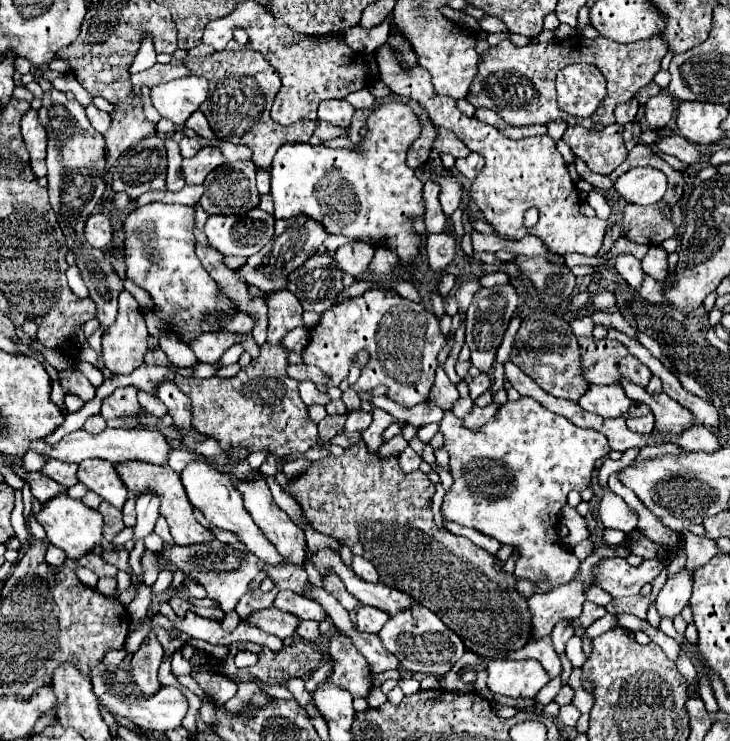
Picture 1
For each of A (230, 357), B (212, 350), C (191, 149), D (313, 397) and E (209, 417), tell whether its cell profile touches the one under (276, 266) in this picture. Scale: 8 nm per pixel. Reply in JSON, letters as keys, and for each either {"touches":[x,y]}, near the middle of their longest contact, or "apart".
{"A":"apart","B":"apart","C":"apart","D":"apart","E":{"touches":[274,292]}}

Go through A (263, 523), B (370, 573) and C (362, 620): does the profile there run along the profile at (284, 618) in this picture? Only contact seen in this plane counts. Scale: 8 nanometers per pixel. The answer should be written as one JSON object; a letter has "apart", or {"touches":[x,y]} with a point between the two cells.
{"A":"apart","B":"apart","C":"apart"}

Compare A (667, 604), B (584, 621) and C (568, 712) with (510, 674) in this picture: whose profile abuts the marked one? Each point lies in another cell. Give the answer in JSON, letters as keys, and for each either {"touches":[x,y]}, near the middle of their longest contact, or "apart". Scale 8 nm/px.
{"A":"apart","B":"apart","C":"apart"}

